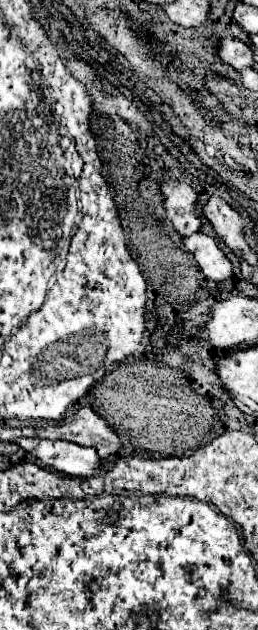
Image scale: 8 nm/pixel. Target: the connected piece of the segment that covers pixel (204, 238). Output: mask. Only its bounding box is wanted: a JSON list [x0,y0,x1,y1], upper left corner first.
[185,234,233,280]

